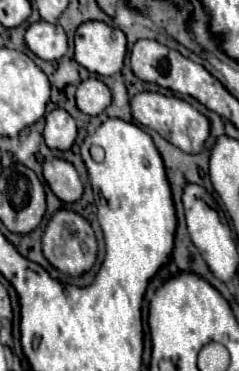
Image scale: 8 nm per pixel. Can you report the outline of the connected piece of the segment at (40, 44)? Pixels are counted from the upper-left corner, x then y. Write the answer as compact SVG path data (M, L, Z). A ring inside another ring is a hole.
M36 22L26 30L26 46L42 60L58 60L66 54L66 32L60 24Z

